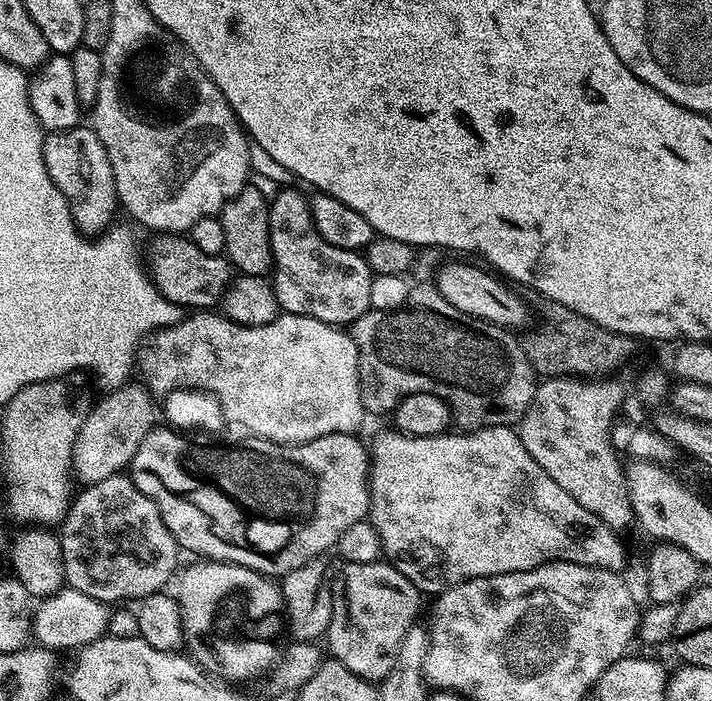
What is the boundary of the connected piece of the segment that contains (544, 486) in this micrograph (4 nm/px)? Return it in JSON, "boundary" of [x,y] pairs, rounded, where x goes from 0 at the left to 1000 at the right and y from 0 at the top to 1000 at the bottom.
{"boundary":[[[706,605],[692,611],[674,611],[670,616],[652,616],[640,619],[619,619],[615,622],[569,622],[566,616],[546,613],[539,623],[524,638],[520,645],[520,746],[528,752],[534,763],[534,776],[544,803],[558,810],[573,829],[591,846],[617,847],[636,839],[639,833],[654,830],[660,825],[683,825],[694,819],[716,819],[733,813],[750,813],[763,805],[771,805],[779,799],[789,802],[806,802],[830,810],[848,810],[853,816],[871,816],[875,805],[882,799],[882,787],[871,772],[872,760],[867,755],[851,750],[846,739],[840,739],[823,722],[812,722],[750,653],[733,636],[729,615],[723,609]]]}

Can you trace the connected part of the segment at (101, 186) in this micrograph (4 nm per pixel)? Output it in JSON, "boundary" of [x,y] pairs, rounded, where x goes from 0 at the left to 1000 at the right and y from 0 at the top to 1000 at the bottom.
{"boundary":[[[128,180],[94,183],[86,188],[67,188],[62,195],[62,230],[65,243],[93,282],[107,312],[107,322],[121,334],[138,334],[153,324],[166,287],[160,243],[149,220],[149,208]]]}

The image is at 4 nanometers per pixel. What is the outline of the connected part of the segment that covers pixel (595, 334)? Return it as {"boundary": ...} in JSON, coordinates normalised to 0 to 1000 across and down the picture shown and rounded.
{"boundary":[[[771,432],[770,462],[758,475],[739,485],[736,504],[742,506],[754,538],[812,536],[816,539],[848,539],[864,525],[871,525],[888,508],[895,486],[871,474],[840,465],[829,454],[812,448],[788,434]]]}

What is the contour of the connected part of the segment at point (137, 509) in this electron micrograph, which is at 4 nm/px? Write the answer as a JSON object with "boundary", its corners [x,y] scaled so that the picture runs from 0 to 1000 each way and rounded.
{"boundary":[[[180,676],[143,682],[143,688],[122,692],[112,700],[105,703],[96,733],[81,753],[94,837],[140,856],[150,864],[163,864],[170,859],[185,859],[180,856],[190,857],[209,849],[215,836],[230,836],[225,833],[235,830],[236,816],[249,815],[246,793],[250,777],[233,745],[228,745],[228,733],[219,718],[199,705],[199,699],[194,699]]]}

